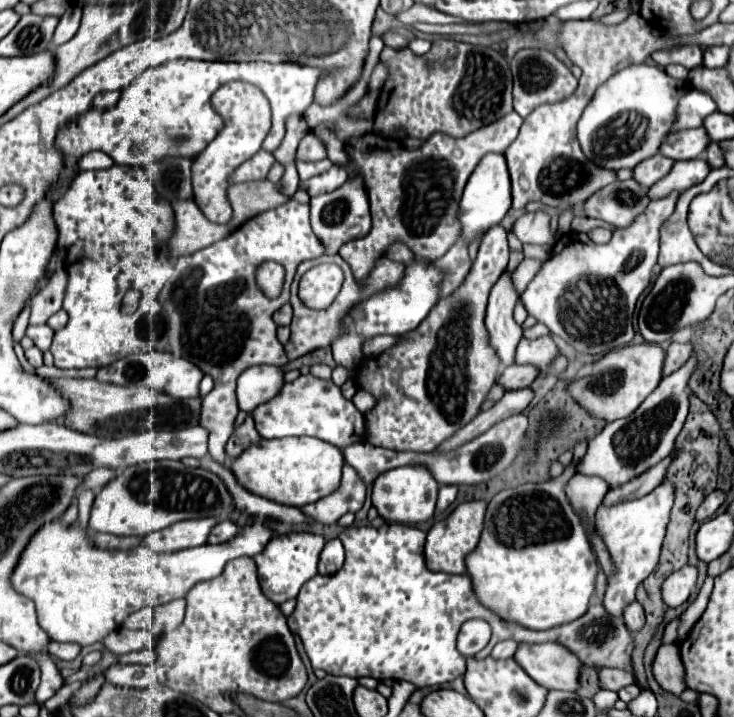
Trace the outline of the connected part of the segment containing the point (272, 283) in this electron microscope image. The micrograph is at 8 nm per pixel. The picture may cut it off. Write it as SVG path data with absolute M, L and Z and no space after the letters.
M264 262L258 266L256 270L256 282L258 288L268 296L268 298L276 298L282 290L284 284L285 270L276 262Z

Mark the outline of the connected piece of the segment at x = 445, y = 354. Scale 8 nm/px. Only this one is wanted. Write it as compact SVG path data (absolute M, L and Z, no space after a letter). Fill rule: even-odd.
M498 224L482 236L478 256L464 278L464 282L446 298L440 298L436 306L432 306L428 318L420 322L420 326L408 334L404 334L398 344L384 350L376 358L366 358L356 366L354 382L358 388L370 392L376 400L376 406L364 414L366 420L366 440L374 446L382 446L396 452L432 452L446 438L450 438L458 428L466 426L478 412L480 406L494 386L500 374L500 358L488 340L488 330L484 326L486 302L490 288L496 278L508 266L508 240L506 230Z

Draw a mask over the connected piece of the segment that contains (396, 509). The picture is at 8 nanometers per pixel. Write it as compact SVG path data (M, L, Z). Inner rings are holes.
M418 464L418 466L400 466L394 470L388 470L380 474L372 488L372 506L378 510L378 514L386 522L398 522L398 524L416 524L426 522L434 514L436 496L438 496L440 484L432 476L432 472Z

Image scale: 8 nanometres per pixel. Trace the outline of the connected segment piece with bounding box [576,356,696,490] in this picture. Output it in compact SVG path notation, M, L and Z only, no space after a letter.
M692 356L680 370L662 378L660 386L636 408L632 416L606 424L604 430L588 442L586 454L576 464L576 474L600 476L612 490L616 486L622 486L638 478L648 468L662 462L672 452L674 440L686 420L688 414L686 390L688 390L688 378L692 376L694 368L696 368L696 356Z

